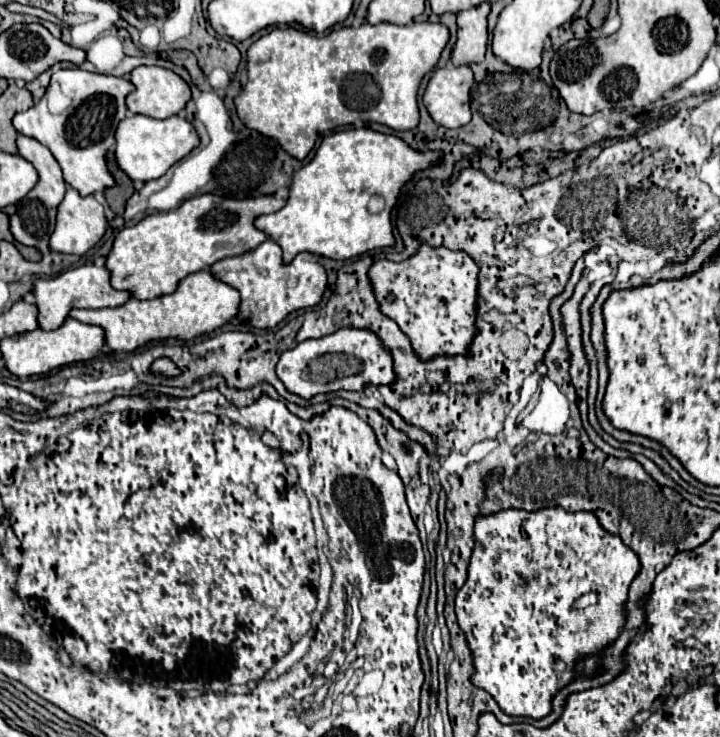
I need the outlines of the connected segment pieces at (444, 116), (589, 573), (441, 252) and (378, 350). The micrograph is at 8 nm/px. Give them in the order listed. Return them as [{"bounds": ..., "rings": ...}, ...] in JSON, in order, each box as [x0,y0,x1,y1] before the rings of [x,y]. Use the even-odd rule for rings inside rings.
[{"bounds":[424,66,474,128],"rings":[[[468,66],[434,70],[424,92],[424,106],[436,124],[444,128],[460,128],[470,122],[472,82],[474,78]]]},{"bounds":[456,506,640,720],"rings":[[[552,506],[552,508],[542,508],[540,512],[524,512],[524,510],[516,510],[516,508],[508,508],[508,510],[500,510],[494,512],[492,516],[478,516],[476,524],[474,524],[474,536],[476,536],[476,544],[470,556],[470,566],[468,566],[468,578],[464,582],[464,586],[458,590],[456,594],[456,616],[458,616],[458,624],[460,630],[464,632],[466,640],[468,640],[468,648],[472,652],[472,664],[474,664],[474,676],[472,676],[472,684],[476,684],[478,688],[486,690],[502,708],[504,714],[508,716],[524,716],[524,718],[532,718],[532,720],[542,720],[552,712],[552,698],[554,694],[568,686],[570,682],[574,682],[578,678],[576,672],[576,662],[586,658],[586,656],[598,656],[602,654],[610,644],[614,644],[626,624],[626,600],[628,600],[628,590],[632,580],[638,576],[640,572],[640,560],[638,556],[620,540],[620,536],[610,534],[608,530],[600,528],[600,522],[596,520],[594,512],[564,512],[564,508],[560,506]],[[594,592],[598,598],[596,606],[588,606],[588,608],[578,608],[578,600],[580,596]]]},{"bounds":[370,244,478,360],"rings":[[[422,244],[418,252],[402,262],[378,260],[370,268],[380,310],[398,322],[402,332],[410,338],[416,354],[422,360],[446,354],[466,354],[476,334],[476,290],[478,266],[466,252],[448,248],[432,248]]]},{"bounds":[276,328,396,400],"rings":[[[340,328],[328,336],[316,340],[302,340],[296,348],[286,350],[276,366],[276,372],[284,386],[310,400],[320,392],[336,392],[336,390],[364,390],[368,384],[392,384],[396,380],[394,360],[388,356],[388,348],[376,332],[368,328]]]}]

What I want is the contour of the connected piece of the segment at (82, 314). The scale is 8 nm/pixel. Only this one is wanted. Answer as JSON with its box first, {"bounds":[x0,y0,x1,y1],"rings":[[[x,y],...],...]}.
{"bounds":[70,270,240,352],"rings":[[[200,270],[180,280],[178,288],[172,294],[158,296],[152,300],[130,298],[126,304],[116,308],[98,308],[98,310],[72,308],[70,316],[84,324],[100,326],[104,330],[104,342],[110,350],[134,352],[136,348],[152,340],[166,340],[166,338],[190,340],[194,336],[214,332],[216,328],[224,326],[230,318],[238,314],[238,304],[240,304],[240,292],[236,288],[212,278],[208,270]]]}

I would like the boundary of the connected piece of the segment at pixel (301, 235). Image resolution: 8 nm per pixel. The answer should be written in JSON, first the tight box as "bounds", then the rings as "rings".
{"bounds":[254,128,440,264],"rings":[[[370,128],[338,130],[324,136],[314,158],[294,174],[284,208],[258,216],[254,224],[282,248],[284,264],[290,264],[300,252],[348,260],[374,248],[392,246],[390,210],[404,182],[414,172],[434,166],[440,158],[440,152],[416,152],[398,136],[386,136]]]}

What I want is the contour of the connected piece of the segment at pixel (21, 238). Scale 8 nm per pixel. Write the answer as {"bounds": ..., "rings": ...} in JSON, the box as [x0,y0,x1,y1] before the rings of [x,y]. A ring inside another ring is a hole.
{"bounds":[10,134,66,248],"rings":[[[18,134],[16,144],[18,144],[18,154],[20,154],[22,158],[26,158],[28,162],[34,164],[34,168],[38,170],[38,176],[40,176],[40,178],[38,178],[38,184],[18,202],[16,214],[10,216],[10,232],[12,232],[12,236],[14,236],[20,244],[38,248],[42,242],[48,242],[48,240],[50,240],[50,234],[54,232],[56,208],[58,208],[58,204],[60,204],[62,198],[64,198],[66,182],[64,182],[64,178],[62,178],[62,170],[60,170],[56,158],[52,156],[52,152],[50,152],[44,144],[40,144],[40,142],[34,140],[34,138],[22,136],[22,134]]]}

